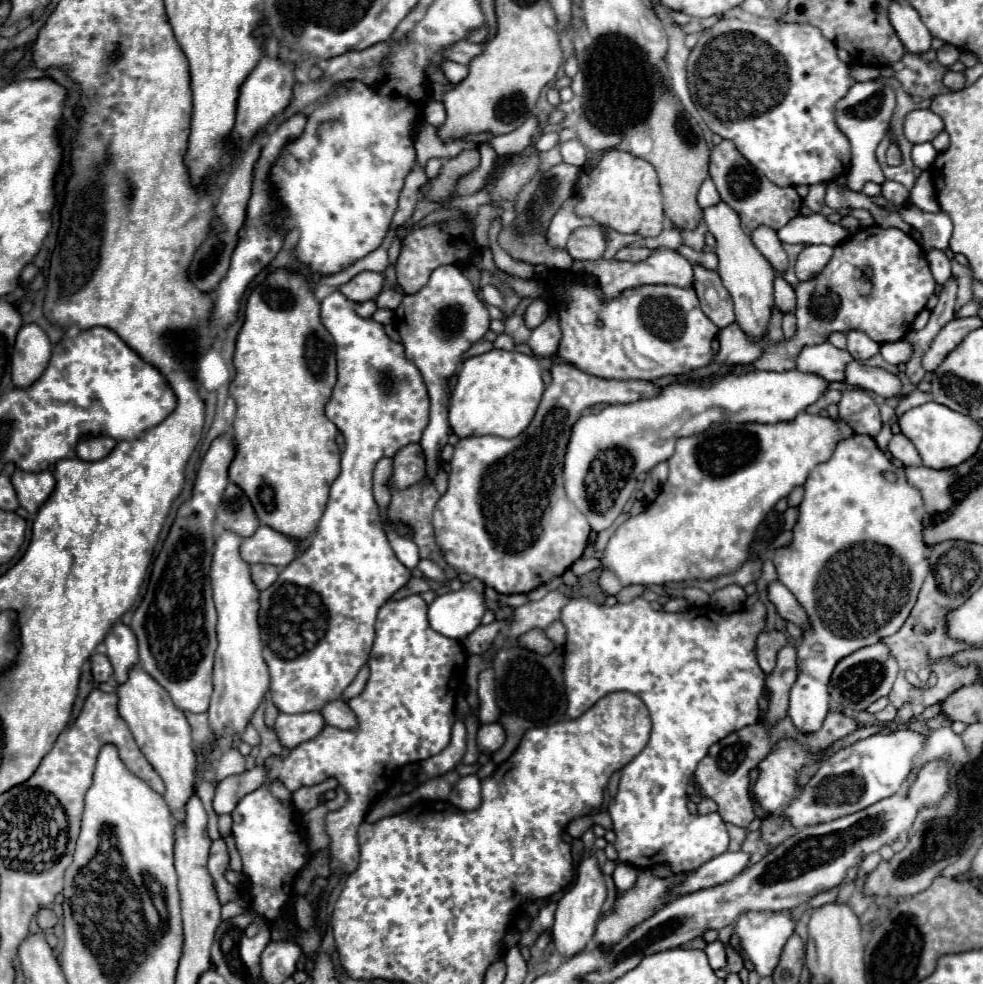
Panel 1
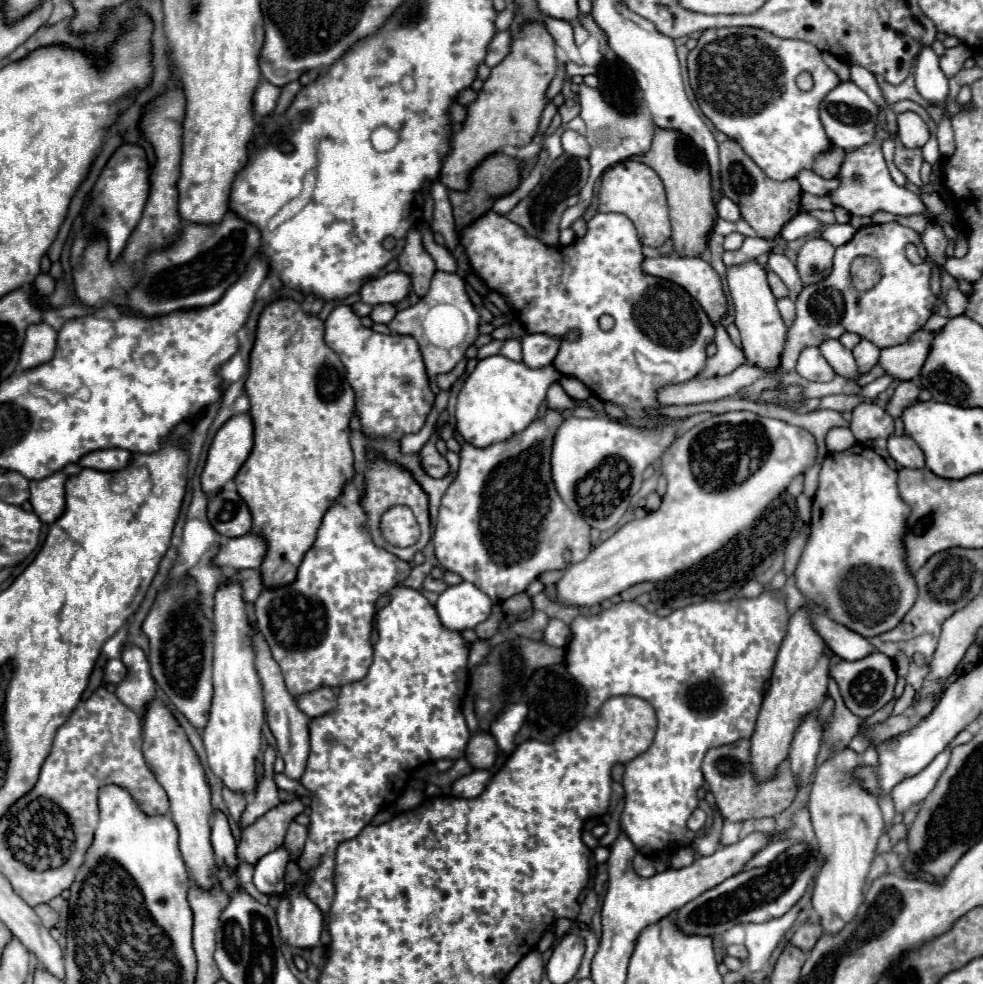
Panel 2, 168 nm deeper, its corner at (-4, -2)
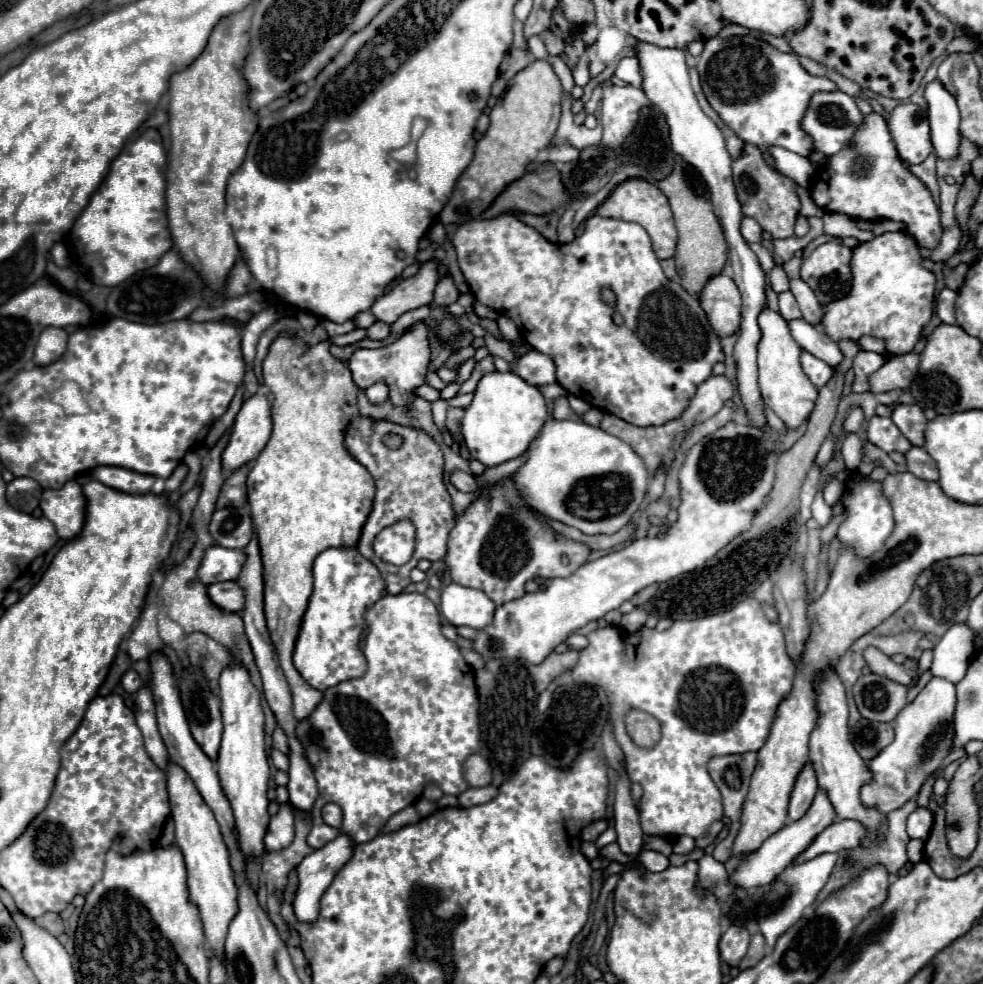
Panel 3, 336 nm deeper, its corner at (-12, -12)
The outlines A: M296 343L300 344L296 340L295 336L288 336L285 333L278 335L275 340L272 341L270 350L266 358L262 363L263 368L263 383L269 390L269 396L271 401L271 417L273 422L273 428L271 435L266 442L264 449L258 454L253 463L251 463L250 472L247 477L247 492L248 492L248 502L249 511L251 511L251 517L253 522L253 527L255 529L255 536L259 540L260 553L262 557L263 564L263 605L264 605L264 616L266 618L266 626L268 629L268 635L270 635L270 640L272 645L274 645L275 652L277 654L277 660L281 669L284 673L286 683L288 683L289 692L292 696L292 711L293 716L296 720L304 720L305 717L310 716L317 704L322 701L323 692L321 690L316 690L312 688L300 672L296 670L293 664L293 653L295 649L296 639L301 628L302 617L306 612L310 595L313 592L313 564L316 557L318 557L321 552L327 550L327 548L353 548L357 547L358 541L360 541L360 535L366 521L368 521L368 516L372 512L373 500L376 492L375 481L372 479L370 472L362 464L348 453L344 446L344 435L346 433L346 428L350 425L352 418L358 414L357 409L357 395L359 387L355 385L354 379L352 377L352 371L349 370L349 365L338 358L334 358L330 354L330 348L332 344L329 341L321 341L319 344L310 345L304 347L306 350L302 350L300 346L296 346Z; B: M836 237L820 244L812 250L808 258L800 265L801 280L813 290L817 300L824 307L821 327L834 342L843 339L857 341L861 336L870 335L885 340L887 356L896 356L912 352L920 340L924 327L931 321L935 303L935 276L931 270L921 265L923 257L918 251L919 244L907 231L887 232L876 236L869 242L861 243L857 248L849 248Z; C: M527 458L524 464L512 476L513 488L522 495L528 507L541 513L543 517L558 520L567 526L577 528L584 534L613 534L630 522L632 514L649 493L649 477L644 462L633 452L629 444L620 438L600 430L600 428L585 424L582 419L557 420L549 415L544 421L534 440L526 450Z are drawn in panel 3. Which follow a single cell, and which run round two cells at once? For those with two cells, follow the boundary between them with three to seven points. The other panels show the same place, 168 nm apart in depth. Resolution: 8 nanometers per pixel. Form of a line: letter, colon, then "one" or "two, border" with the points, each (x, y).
A: one
B: two, border (853, 250), (849, 264), (852, 278), (848, 293), (824, 307)
C: one

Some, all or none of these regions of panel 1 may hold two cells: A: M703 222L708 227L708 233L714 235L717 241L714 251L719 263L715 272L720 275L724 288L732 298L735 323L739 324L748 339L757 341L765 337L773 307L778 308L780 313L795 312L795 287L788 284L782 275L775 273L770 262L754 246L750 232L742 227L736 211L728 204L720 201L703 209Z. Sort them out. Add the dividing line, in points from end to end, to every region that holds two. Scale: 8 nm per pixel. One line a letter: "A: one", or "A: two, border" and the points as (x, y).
A: two, border (777, 274), (772, 282), (772, 301), (775, 306)

